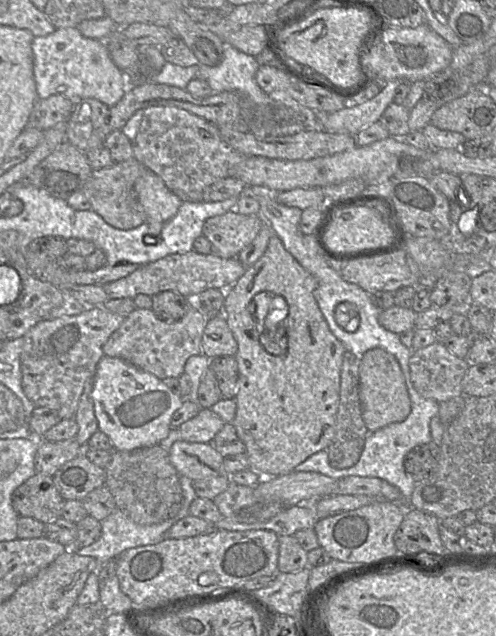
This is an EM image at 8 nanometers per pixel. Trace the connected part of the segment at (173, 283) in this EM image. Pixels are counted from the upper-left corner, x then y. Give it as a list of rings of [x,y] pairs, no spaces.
[[[191,250],[184,254],[171,254],[140,266],[131,274],[103,287],[109,299],[133,299],[139,294],[152,297],[163,291],[174,291],[194,300],[200,293],[211,288],[227,290],[245,273],[245,270],[246,267],[237,258],[225,259],[215,254],[200,254]]]

